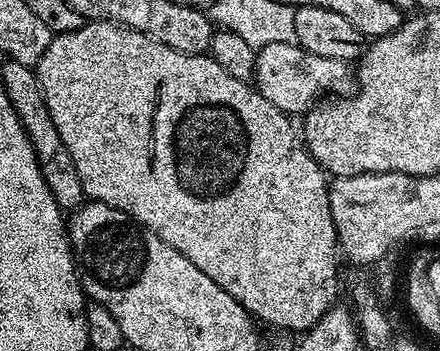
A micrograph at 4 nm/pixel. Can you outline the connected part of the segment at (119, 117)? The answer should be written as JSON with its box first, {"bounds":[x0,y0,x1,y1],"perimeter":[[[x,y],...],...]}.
{"bounds":[37,20,339,332],"perimeter":[[[87,20],[87,21],[84,21],[84,23],[83,23],[83,26],[82,26],[82,27],[81,27],[81,28],[77,28],[77,29],[76,29],[76,30],[74,30],[74,31],[73,31],[73,32],[65,32],[65,33],[64,33],[64,34],[57,34],[57,35],[54,35],[54,37],[52,37],[52,39],[51,39],[51,43],[50,43],[50,44],[49,44],[49,48],[45,48],[45,52],[44,52],[44,53],[43,53],[43,55],[42,55],[42,56],[41,56],[41,60],[40,60],[40,61],[39,61],[39,65],[38,65],[38,67],[37,67],[37,73],[38,73],[38,75],[39,75],[39,83],[40,83],[40,84],[41,84],[41,92],[42,92],[42,93],[43,93],[43,95],[44,95],[44,96],[45,96],[45,104],[46,104],[46,105],[47,105],[47,107],[48,107],[48,108],[49,108],[49,116],[53,116],[53,124],[57,124],[57,133],[58,133],[58,134],[59,134],[59,135],[60,135],[60,136],[61,136],[61,144],[62,144],[62,145],[63,145],[63,148],[64,148],[64,150],[67,150],[67,151],[68,151],[68,152],[69,152],[69,156],[73,156],[73,168],[77,168],[77,176],[81,176],[81,188],[82,188],[82,189],[83,189],[83,192],[84,192],[84,195],[86,195],[86,197],[87,197],[87,198],[88,198],[88,199],[90,199],[90,201],[93,201],[93,202],[104,202],[104,203],[105,203],[105,204],[109,204],[109,205],[110,205],[110,206],[112,206],[112,207],[113,207],[113,208],[117,208],[117,209],[118,209],[118,210],[120,210],[120,211],[121,211],[121,212],[125,212],[125,213],[126,213],[126,214],[128,214],[128,216],[129,216],[129,217],[131,217],[131,219],[133,219],[133,220],[134,220],[134,222],[137,222],[137,223],[139,223],[139,225],[141,225],[141,226],[143,226],[143,227],[145,227],[145,229],[146,229],[146,230],[151,230],[151,231],[153,231],[153,232],[154,232],[154,234],[155,234],[155,235],[157,235],[157,237],[159,237],[159,238],[160,238],[160,239],[161,239],[161,240],[165,240],[165,244],[169,244],[169,248],[177,248],[177,252],[181,252],[181,256],[185,256],[185,260],[189,260],[189,264],[197,264],[197,268],[201,268],[201,272],[205,272],[205,276],[209,276],[209,280],[213,280],[213,284],[217,284],[217,288],[225,288],[225,292],[229,292],[229,296],[233,296],[233,300],[237,300],[237,304],[241,304],[241,305],[242,305],[242,306],[244,306],[244,307],[245,307],[245,308],[246,308],[246,310],[247,310],[247,312],[248,312],[248,314],[250,314],[250,315],[252,315],[252,316],[254,316],[254,317],[255,317],[255,318],[256,318],[256,319],[259,319],[259,318],[261,318],[261,319],[262,319],[262,320],[263,320],[263,321],[265,321],[265,322],[269,322],[269,323],[270,323],[270,324],[271,324],[271,325],[273,325],[273,326],[280,326],[280,328],[281,328],[281,329],[283,329],[283,330],[299,330],[299,331],[298,331],[298,332],[306,332],[306,331],[308,331],[308,330],[311,330],[311,329],[312,329],[312,328],[313,328],[313,326],[314,326],[314,325],[315,325],[315,324],[317,324],[317,322],[318,322],[318,321],[319,321],[319,320],[321,320],[321,318],[322,318],[322,317],[323,317],[323,316],[324,316],[324,315],[325,315],[325,313],[326,313],[326,312],[327,312],[327,310],[328,310],[328,309],[330,309],[330,308],[331,308],[331,307],[332,307],[332,306],[334,306],[334,305],[336,305],[336,302],[337,302],[337,298],[335,298],[335,293],[337,293],[337,292],[338,292],[338,290],[339,290],[339,278],[338,278],[338,274],[339,274],[339,270],[338,270],[338,268],[337,268],[337,267],[335,267],[335,254],[336,254],[336,258],[337,258],[337,251],[338,251],[338,250],[339,250],[339,240],[338,240],[338,238],[336,238],[336,236],[335,236],[335,225],[334,225],[334,224],[333,224],[333,212],[332,212],[332,211],[331,211],[331,209],[330,209],[330,208],[329,208],[329,178],[328,178],[328,175],[327,175],[327,174],[326,174],[326,173],[325,173],[325,171],[324,171],[324,169],[323,169],[323,167],[322,167],[322,166],[320,166],[320,164],[319,164],[319,159],[318,159],[318,157],[316,157],[316,155],[313,155],[313,154],[311,154],[311,153],[310,153],[310,152],[309,152],[309,151],[307,151],[307,147],[306,147],[306,145],[305,145],[305,143],[304,143],[304,141],[303,141],[303,139],[302,139],[302,137],[300,137],[300,135],[299,135],[299,134],[298,134],[298,133],[297,133],[297,126],[296,126],[296,123],[295,123],[295,126],[294,126],[294,124],[293,124],[293,123],[291,123],[291,122],[294,122],[294,121],[292,121],[292,119],[291,119],[291,118],[290,118],[290,117],[288,117],[288,115],[286,115],[286,114],[283,114],[283,113],[282,113],[282,112],[280,112],[280,111],[279,111],[279,110],[278,110],[278,108],[276,108],[276,107],[275,107],[275,106],[274,106],[274,105],[273,105],[273,104],[269,104],[269,100],[265,100],[265,96],[261,96],[261,95],[260,95],[260,94],[259,94],[259,91],[258,91],[258,90],[256,90],[256,89],[254,89],[254,88],[252,88],[252,87],[251,87],[251,86],[250,86],[250,85],[248,85],[248,83],[246,83],[246,82],[239,82],[239,81],[237,81],[237,80],[236,80],[236,79],[235,79],[235,78],[234,78],[234,77],[233,77],[233,76],[229,76],[229,72],[225,72],[225,68],[221,68],[221,64],[217,64],[217,60],[216,60],[216,59],[215,59],[215,58],[212,58],[212,57],[210,57],[210,56],[208,56],[208,55],[207,55],[207,54],[186,54],[186,53],[185,53],[185,52],[177,52],[177,51],[176,51],[176,50],[174,50],[174,49],[173,49],[173,48],[169,48],[169,47],[168,47],[168,46],[166,46],[166,45],[165,45],[165,44],[161,44],[161,43],[160,43],[160,42],[158,42],[158,41],[157,41],[157,40],[153,40],[153,39],[152,39],[152,38],[150,38],[150,37],[149,37],[149,36],[145,36],[145,35],[144,35],[144,34],[142,34],[142,33],[141,33],[141,32],[137,32],[137,31],[136,31],[136,30],[131,30],[131,29],[129,29],[129,28],[128,28],[128,27],[127,27],[127,26],[119,26],[119,25],[118,25],[118,24],[117,24],[117,23],[116,23],[116,22],[109,22],[109,21],[106,21],[106,20],[104,20],[104,21],[102,21],[102,22],[92,22],[92,21],[90,21],[90,20]]]}

